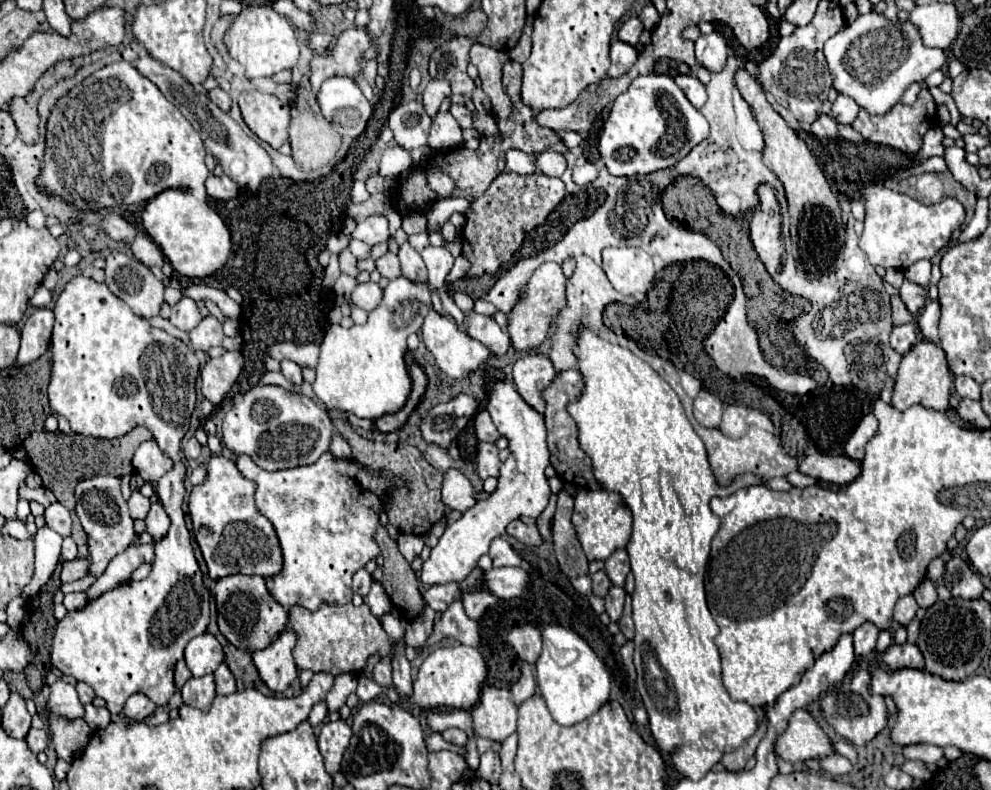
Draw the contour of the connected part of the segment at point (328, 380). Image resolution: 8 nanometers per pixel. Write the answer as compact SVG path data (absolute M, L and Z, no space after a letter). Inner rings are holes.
M397 277L385 287L381 305L369 313L369 319L365 325L355 325L351 329L345 329L341 325L331 325L321 343L317 379L313 383L317 397L329 409L341 409L345 413L353 413L361 419L371 419L371 421L387 413L397 413L405 405L407 395L411 391L411 379L405 367L405 351L407 351L405 339L411 333L417 333L421 329L429 309L431 309L431 293L427 285L415 285L405 277Z

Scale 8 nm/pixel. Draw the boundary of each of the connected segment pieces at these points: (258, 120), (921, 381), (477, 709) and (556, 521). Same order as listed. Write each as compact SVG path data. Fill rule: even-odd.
M243 91L239 107L245 123L261 141L267 141L273 149L279 149L287 141L289 103L277 99L275 95Z
M925 339L917 341L907 353L899 365L899 375L895 379L895 393L891 399L891 405L899 411L909 409L911 405L923 405L927 409L935 411L947 411L949 409L949 391L953 385L953 377L949 373L945 353L939 345L929 343Z
M485 685L479 703L473 707L473 729L477 737L503 743L515 733L517 707L509 689Z
M561 491L551 529L553 529L553 545L559 569L569 579L589 573L589 561L581 549L581 543L571 523L571 509L573 509L573 497L567 491Z

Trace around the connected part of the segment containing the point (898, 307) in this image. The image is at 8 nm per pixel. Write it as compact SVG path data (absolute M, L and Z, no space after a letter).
M891 297L891 309L893 309L893 325L905 325L905 323L915 321L915 315L907 311L901 297Z

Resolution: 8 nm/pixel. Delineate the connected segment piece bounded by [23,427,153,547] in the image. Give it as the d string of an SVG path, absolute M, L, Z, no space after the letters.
M135 427L131 433L119 437L119 439L95 439L95 437L83 437L83 435L65 435L65 433L31 433L23 439L23 447L27 449L27 457L29 463L33 467L33 471L41 477L43 487L53 491L53 495L57 497L57 501L61 505L65 505L71 515L73 515L73 533L71 537L75 539L75 543L81 547L87 543L87 533L83 531L77 515L75 515L75 487L79 481L83 479L91 479L97 475L115 475L115 477L125 477L125 475L133 475L133 453L135 449L143 443L149 441L153 435L147 427Z

